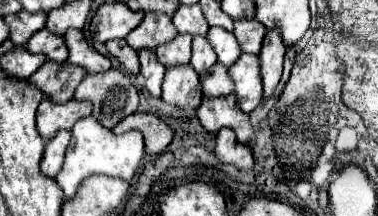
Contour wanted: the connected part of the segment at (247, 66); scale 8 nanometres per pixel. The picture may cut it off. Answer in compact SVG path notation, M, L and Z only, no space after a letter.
M241 55L239 61L229 69L229 75L235 83L235 95L237 95L237 105L243 113L251 113L259 105L259 97L263 95L263 81L259 81L259 59L257 57L247 57Z

